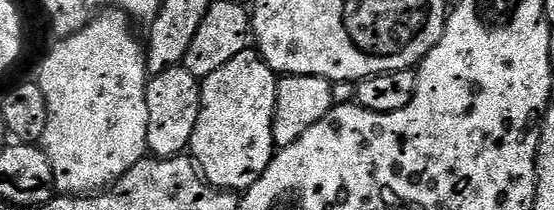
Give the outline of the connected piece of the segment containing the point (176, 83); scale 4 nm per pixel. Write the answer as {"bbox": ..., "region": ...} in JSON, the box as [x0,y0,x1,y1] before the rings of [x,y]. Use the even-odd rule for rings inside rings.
{"bbox":[145,64,199,158],"region":[[[178,64],[171,67],[169,70],[163,71],[161,74],[152,75],[148,79],[146,88],[145,88],[145,103],[147,104],[147,150],[152,157],[155,158],[175,158],[186,153],[189,141],[193,135],[193,129],[197,123],[197,111],[199,109],[199,80],[191,72],[187,72],[184,68],[184,65]]]}

